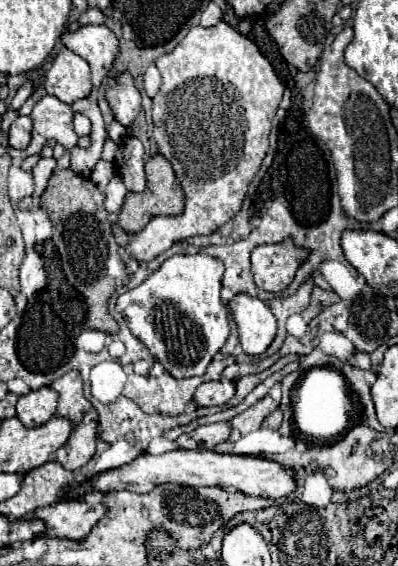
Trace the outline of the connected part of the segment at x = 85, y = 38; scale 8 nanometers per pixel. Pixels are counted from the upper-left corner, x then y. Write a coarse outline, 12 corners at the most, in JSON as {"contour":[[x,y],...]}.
{"contour":[[81,26],[61,42],[87,60],[97,92],[117,54],[107,26]]}

